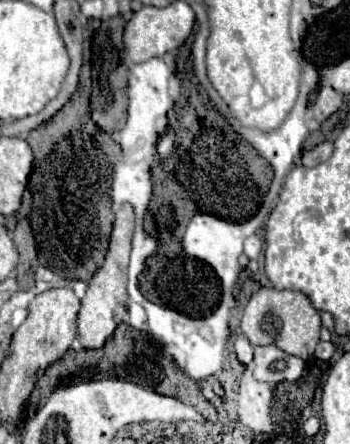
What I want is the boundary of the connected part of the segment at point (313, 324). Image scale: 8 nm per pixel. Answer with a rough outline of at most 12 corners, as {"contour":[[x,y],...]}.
{"contour":[[260,288],[242,332],[252,346],[276,344],[312,358],[318,310],[304,294]]}

